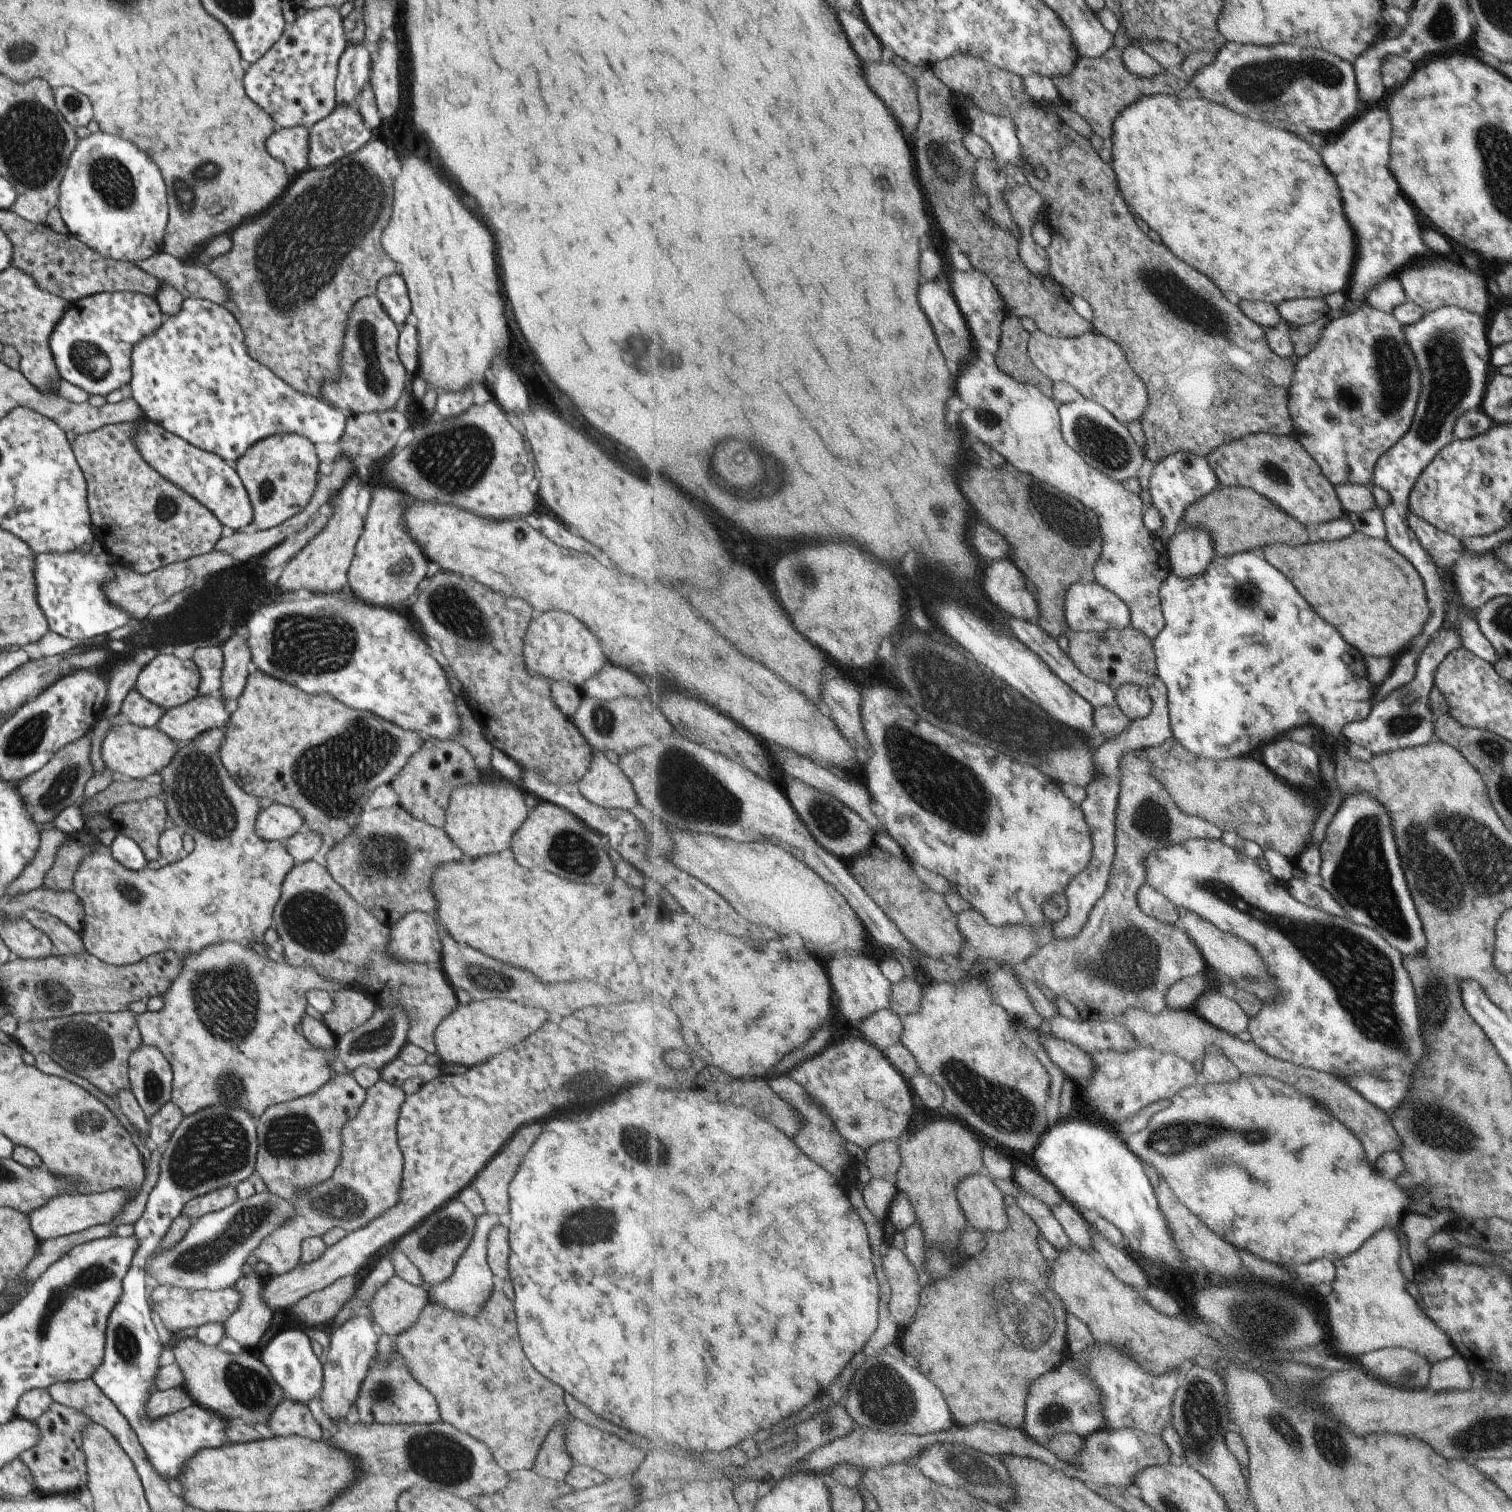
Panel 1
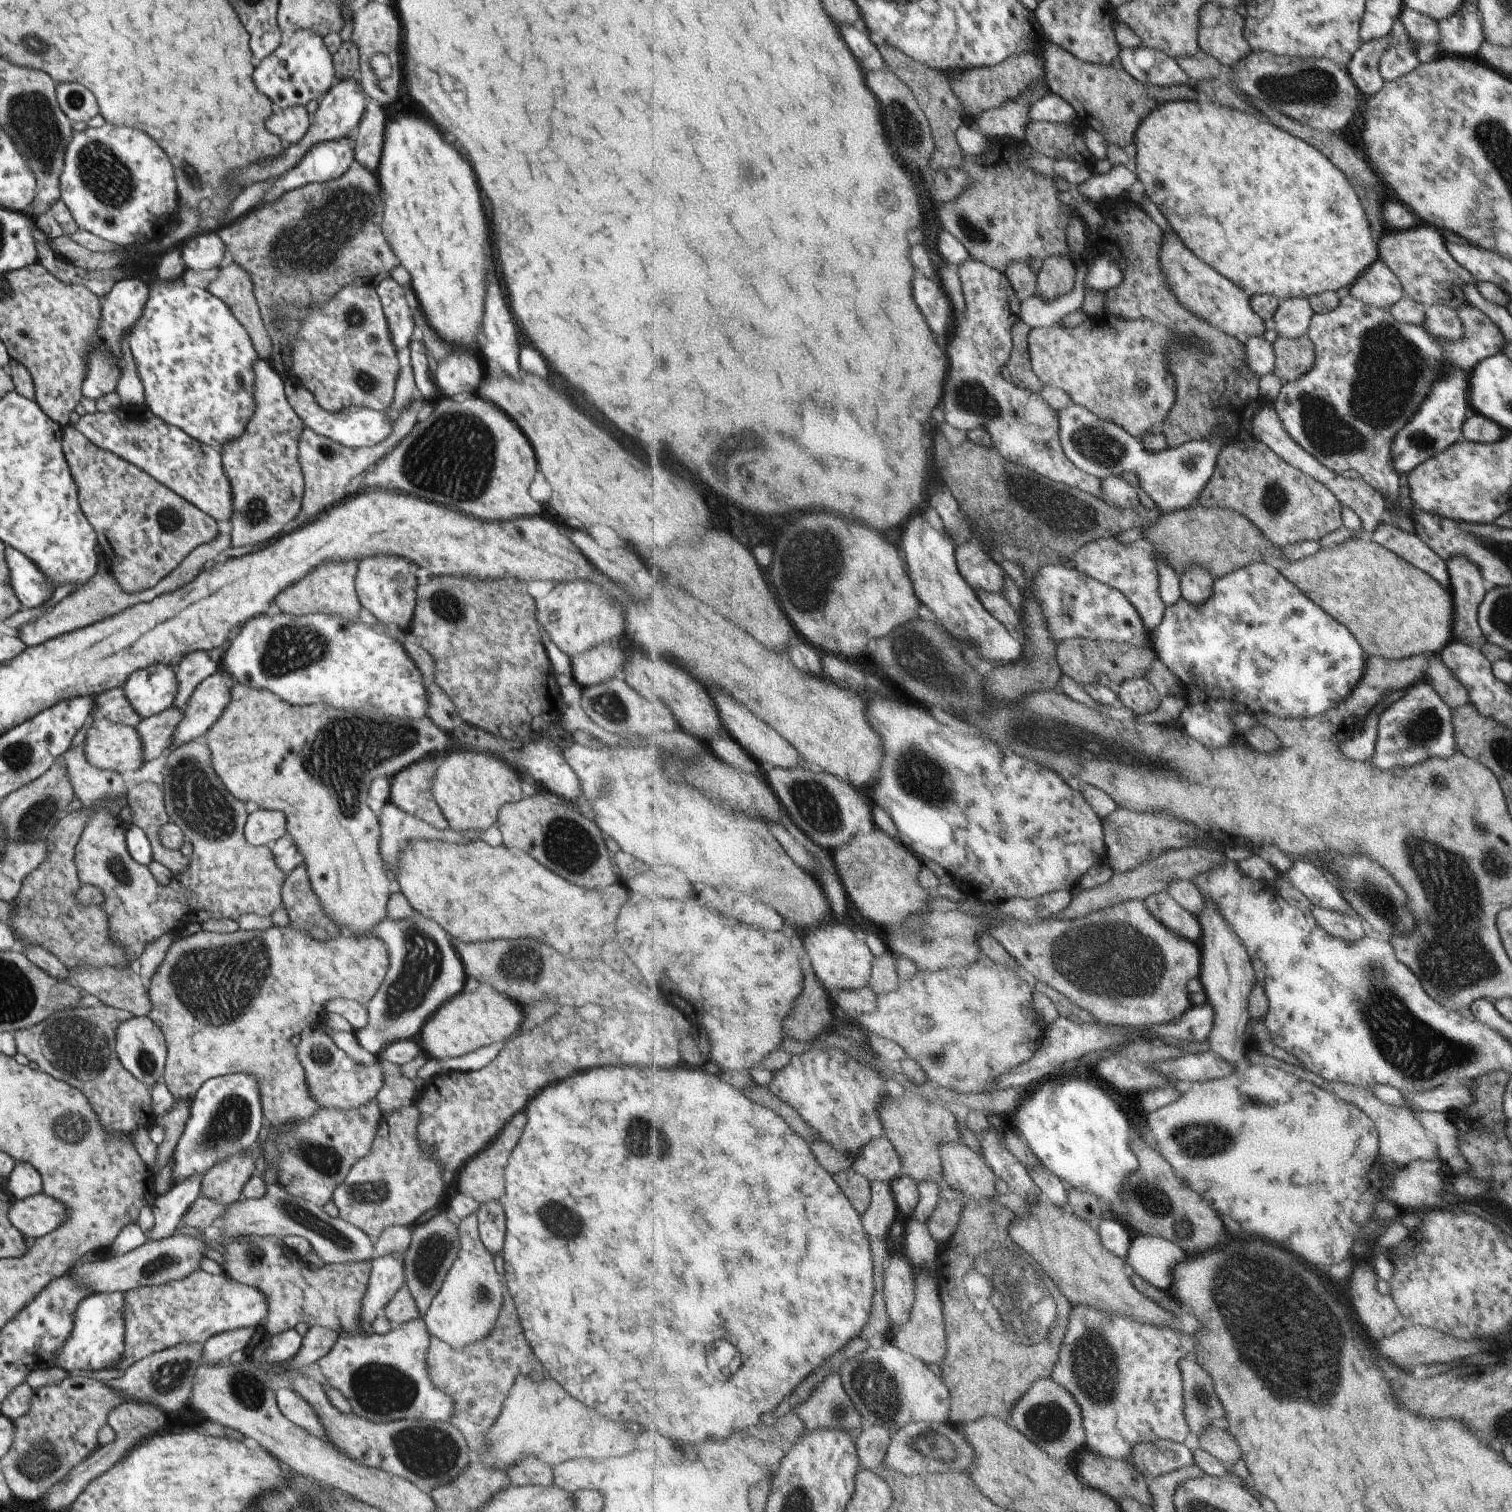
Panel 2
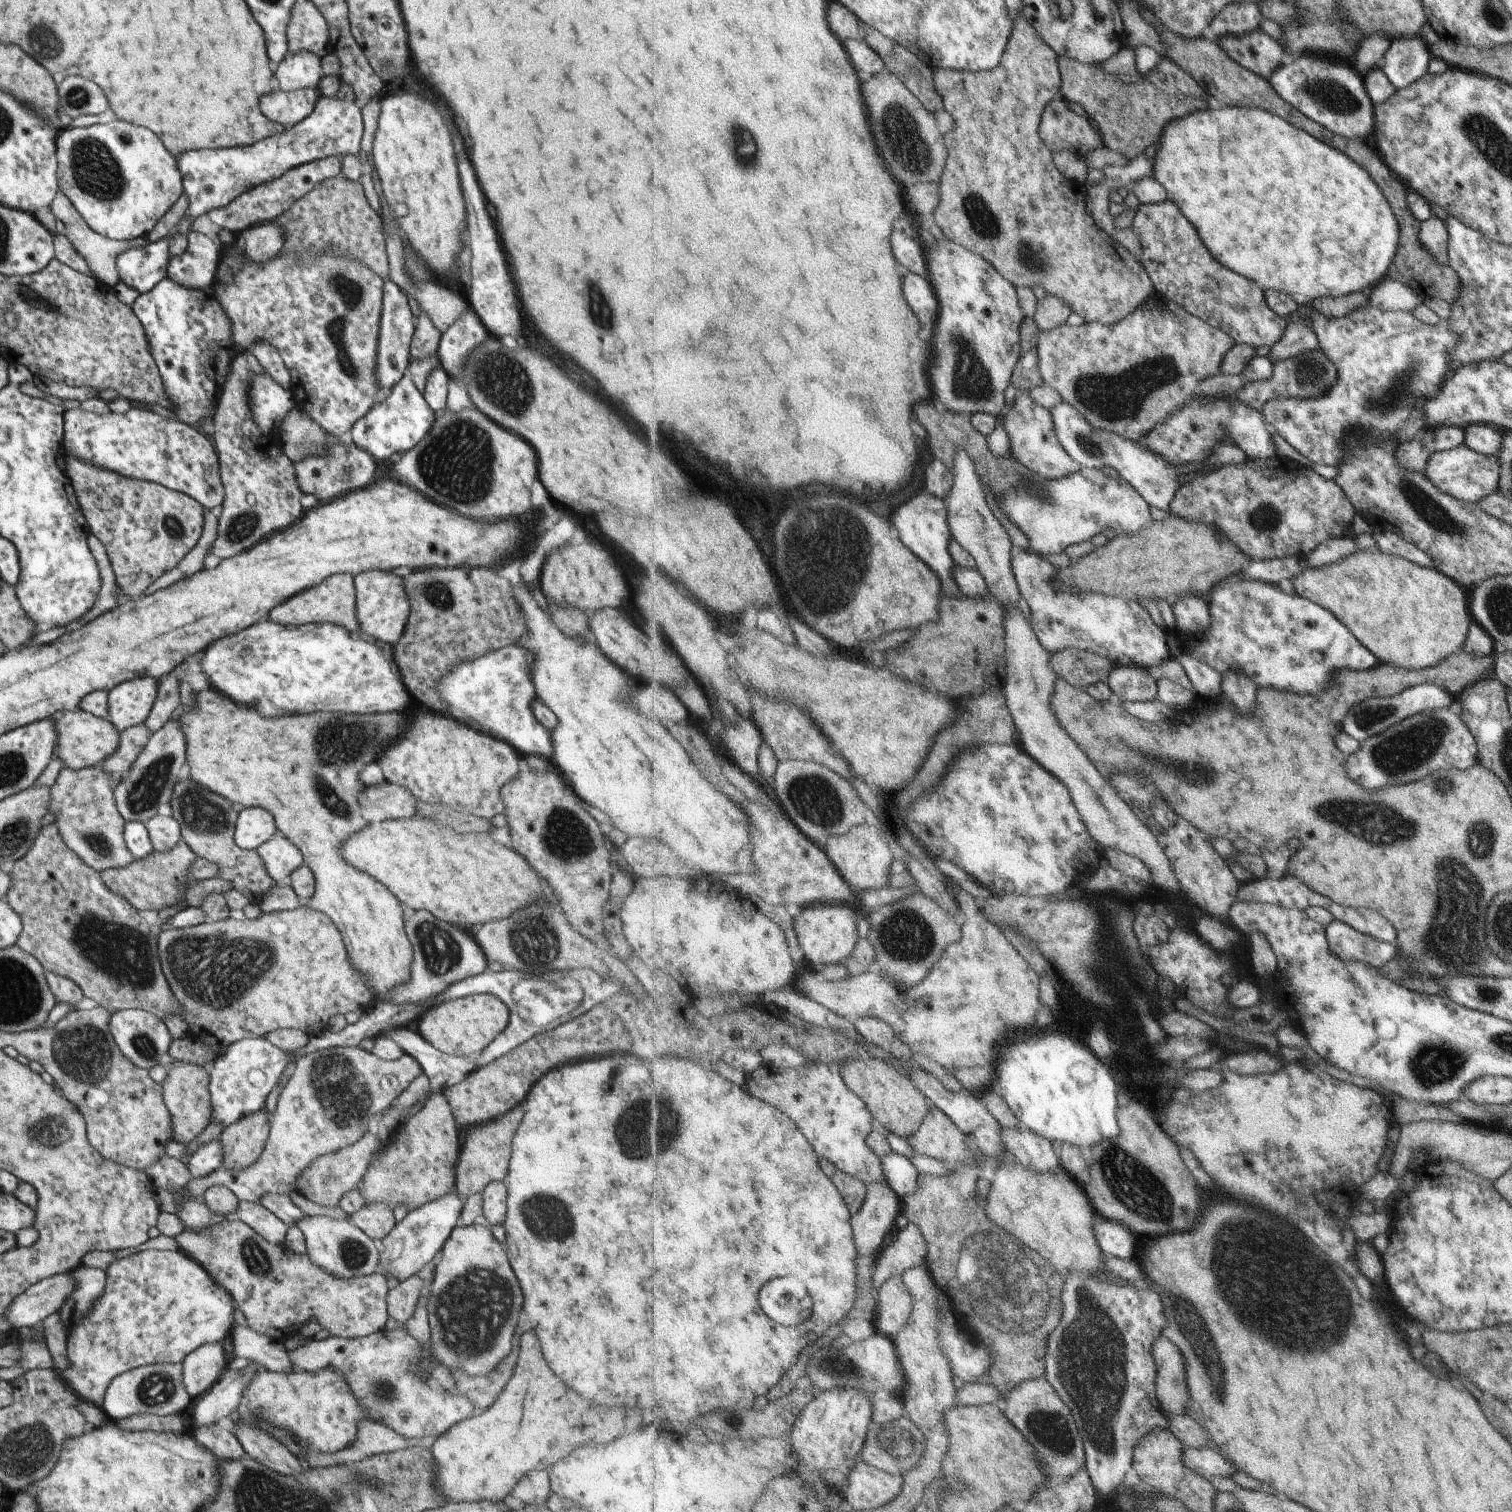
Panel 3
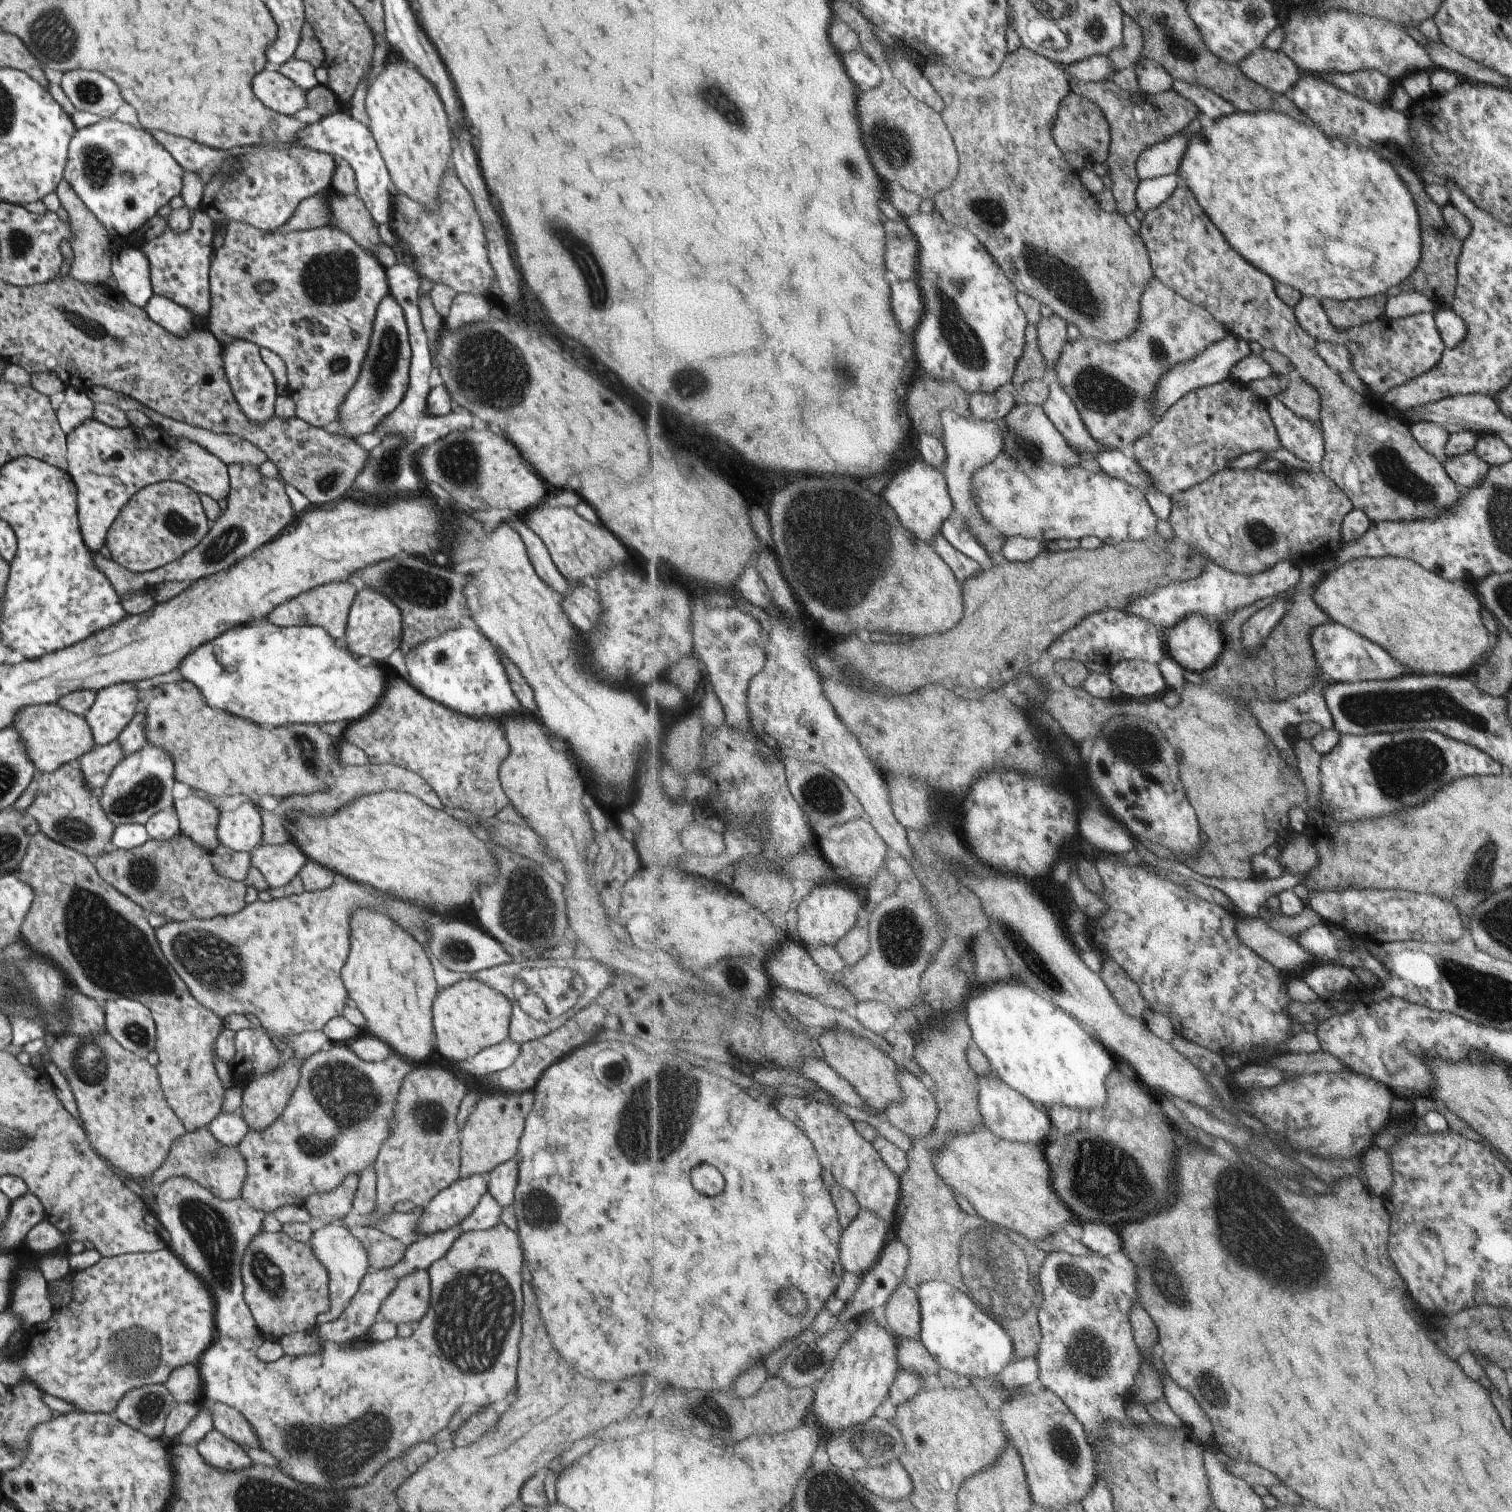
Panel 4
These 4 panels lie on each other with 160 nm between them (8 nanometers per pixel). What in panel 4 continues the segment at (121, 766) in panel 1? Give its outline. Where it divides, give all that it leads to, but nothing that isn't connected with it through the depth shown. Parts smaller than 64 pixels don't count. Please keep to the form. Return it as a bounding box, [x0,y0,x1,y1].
[9,703,94,773]

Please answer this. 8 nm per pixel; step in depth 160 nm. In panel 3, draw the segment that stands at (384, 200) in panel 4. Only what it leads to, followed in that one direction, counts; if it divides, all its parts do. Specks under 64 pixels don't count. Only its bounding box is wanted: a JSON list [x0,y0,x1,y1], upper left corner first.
[172,96,363,234]

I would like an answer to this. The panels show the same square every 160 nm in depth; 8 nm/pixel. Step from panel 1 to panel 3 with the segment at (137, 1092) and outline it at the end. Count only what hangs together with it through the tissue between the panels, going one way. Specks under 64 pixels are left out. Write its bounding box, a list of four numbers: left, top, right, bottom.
[108,1009,172,1071]

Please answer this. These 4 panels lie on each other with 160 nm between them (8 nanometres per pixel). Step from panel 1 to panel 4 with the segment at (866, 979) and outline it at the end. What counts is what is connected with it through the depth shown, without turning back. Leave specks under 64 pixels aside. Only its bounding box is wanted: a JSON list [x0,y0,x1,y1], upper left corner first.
[797,881,863,948]

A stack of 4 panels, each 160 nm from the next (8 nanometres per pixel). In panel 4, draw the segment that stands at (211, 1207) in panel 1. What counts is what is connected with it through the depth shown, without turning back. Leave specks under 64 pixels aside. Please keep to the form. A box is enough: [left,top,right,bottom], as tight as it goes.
[239,1053,309,1130]

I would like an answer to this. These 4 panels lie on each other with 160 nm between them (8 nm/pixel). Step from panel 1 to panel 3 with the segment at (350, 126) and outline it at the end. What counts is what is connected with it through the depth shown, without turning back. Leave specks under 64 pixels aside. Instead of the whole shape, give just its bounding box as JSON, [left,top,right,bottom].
[205,156,341,235]

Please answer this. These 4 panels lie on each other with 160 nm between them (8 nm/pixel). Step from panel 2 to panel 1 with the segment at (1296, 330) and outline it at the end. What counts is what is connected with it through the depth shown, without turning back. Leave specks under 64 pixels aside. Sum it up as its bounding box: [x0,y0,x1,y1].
[1278,298,1326,326]

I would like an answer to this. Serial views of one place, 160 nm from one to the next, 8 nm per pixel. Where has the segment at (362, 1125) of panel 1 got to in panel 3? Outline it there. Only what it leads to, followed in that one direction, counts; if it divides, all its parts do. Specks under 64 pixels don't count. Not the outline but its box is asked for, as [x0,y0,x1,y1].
[175,1093,458,1343]

